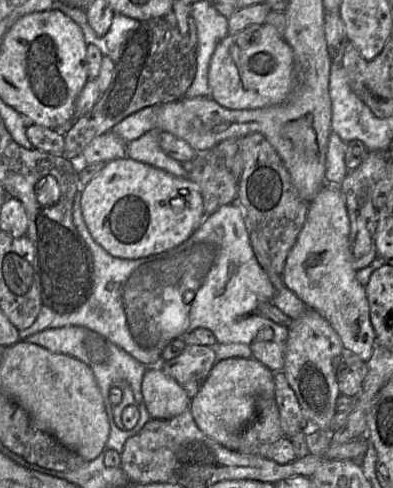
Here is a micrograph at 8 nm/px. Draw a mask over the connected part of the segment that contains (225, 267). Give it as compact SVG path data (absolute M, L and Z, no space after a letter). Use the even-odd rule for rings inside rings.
M82 190L74 198L73 223L93 257L94 286L91 295L78 310L67 314L59 314L43 305L35 322L29 328L19 331L20 340L46 329L82 326L97 332L144 366L158 366L162 362L164 348L172 340L183 338L197 328L206 328L214 334L218 344L250 345L253 358L272 372L283 370L288 328L257 314L261 303L272 302L276 290L254 254L244 212L237 203L223 205L206 215L193 234L174 248L139 259L123 259L110 255L93 239L82 214L81 199ZM264 328L273 330L273 338L253 341L258 331Z

